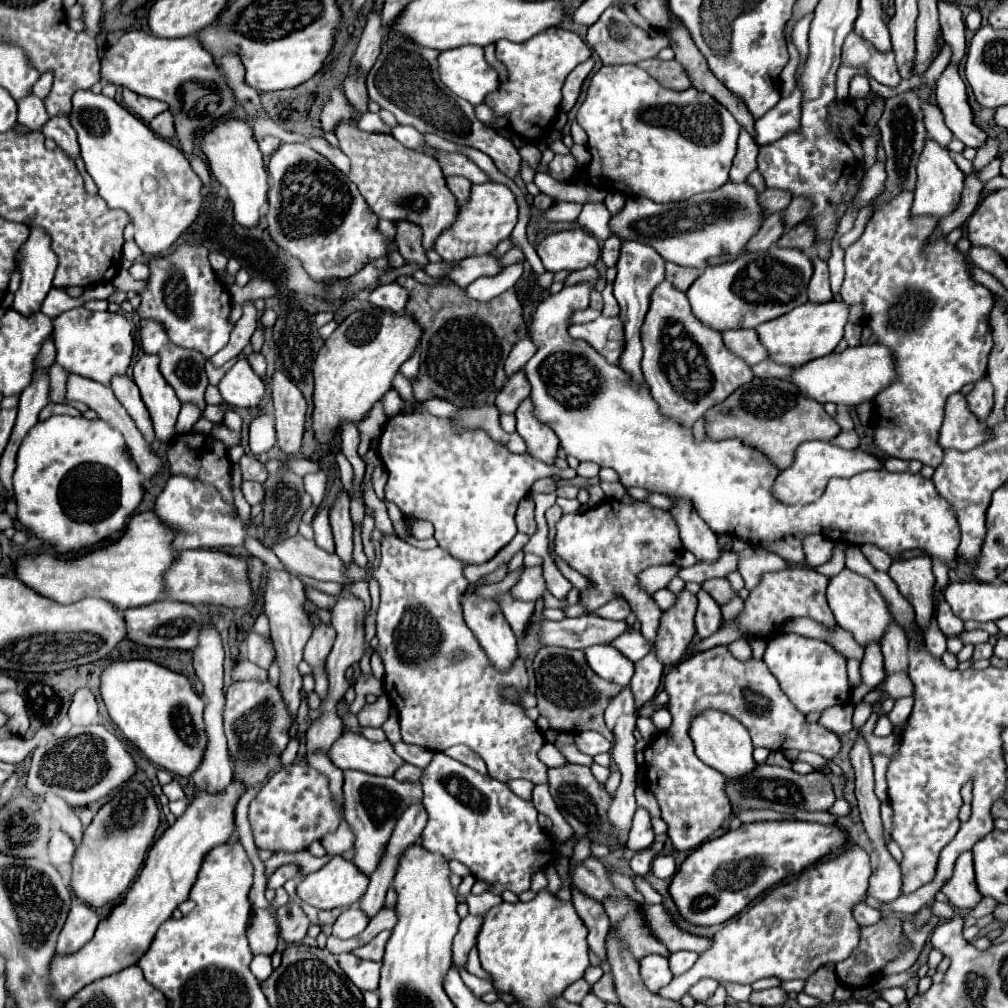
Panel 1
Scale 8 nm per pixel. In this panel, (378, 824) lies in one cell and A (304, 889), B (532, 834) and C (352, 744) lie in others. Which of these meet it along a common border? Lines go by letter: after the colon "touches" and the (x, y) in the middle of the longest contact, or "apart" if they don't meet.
A: touches (358, 868)
B: touches (421, 790)
C: touches (367, 773)

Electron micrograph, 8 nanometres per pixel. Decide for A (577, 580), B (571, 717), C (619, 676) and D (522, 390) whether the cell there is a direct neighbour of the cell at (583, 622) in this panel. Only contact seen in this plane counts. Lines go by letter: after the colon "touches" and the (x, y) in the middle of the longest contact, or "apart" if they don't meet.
A: apart
B: touches (563, 647)
C: touches (597, 644)
D: apart

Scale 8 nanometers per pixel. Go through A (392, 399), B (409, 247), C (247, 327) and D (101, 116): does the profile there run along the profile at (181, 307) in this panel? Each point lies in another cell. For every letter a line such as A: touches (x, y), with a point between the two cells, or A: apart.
A: apart
B: apart
C: touches (225, 345)
D: touches (156, 256)

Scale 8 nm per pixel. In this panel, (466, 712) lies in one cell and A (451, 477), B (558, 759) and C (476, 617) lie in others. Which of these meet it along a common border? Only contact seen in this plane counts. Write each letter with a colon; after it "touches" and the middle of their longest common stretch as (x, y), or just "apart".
A: touches (451, 554)
B: touches (540, 758)
C: touches (478, 641)

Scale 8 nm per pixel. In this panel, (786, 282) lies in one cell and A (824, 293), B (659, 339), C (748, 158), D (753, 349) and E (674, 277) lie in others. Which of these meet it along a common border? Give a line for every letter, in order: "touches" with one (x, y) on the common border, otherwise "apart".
A: touches (810, 278)
B: touches (699, 318)
C: apart
D: touches (737, 328)
E: touches (693, 281)

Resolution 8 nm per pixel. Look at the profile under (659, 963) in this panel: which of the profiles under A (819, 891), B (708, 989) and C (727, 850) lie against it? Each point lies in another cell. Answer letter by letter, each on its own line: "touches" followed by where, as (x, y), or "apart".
A: touches (665, 985)
B: apart
C: apart

